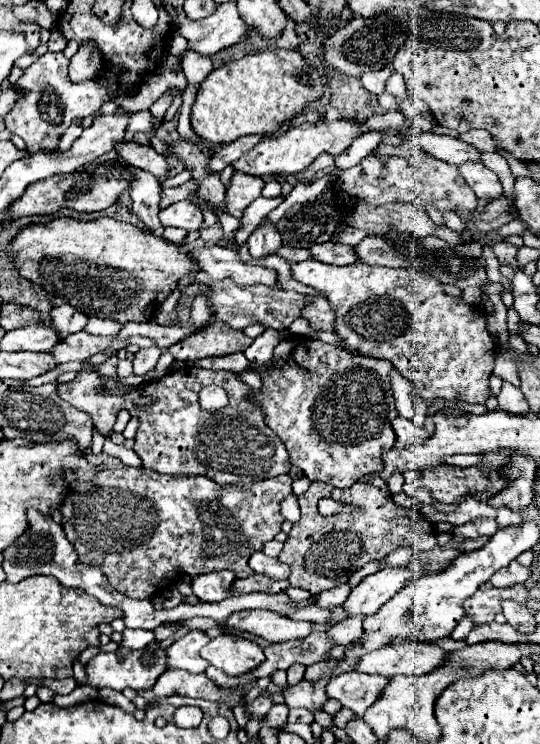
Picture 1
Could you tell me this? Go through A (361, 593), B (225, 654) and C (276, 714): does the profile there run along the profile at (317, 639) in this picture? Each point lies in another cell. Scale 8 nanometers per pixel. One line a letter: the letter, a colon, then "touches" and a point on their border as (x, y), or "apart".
A: apart
B: touches (238, 674)
C: apart

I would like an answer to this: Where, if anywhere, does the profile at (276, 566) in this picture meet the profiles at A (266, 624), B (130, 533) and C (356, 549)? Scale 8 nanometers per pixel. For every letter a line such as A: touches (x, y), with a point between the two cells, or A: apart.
A: apart
B: touches (249, 558)
C: touches (287, 565)

